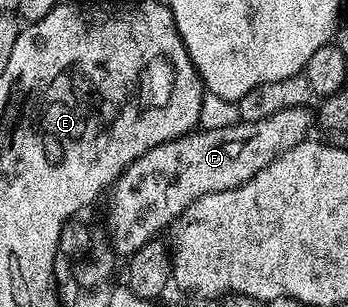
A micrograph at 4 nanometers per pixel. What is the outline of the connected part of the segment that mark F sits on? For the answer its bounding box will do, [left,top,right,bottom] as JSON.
[107,106,313,256]

